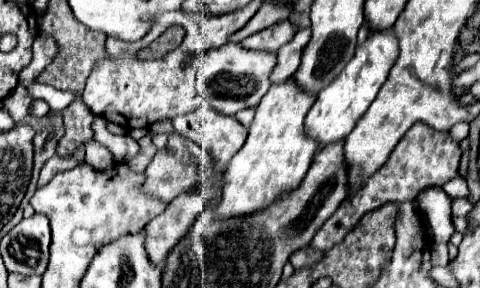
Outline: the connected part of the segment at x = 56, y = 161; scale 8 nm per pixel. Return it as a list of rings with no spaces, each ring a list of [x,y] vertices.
[[[52,156],[52,158],[44,164],[44,168],[42,168],[42,172],[40,172],[38,186],[48,184],[50,178],[52,178],[56,172],[60,172],[60,170],[72,170],[72,168],[76,168],[78,164],[80,164],[80,162],[78,162],[74,156],[66,156],[66,158],[62,158],[62,156]]]

